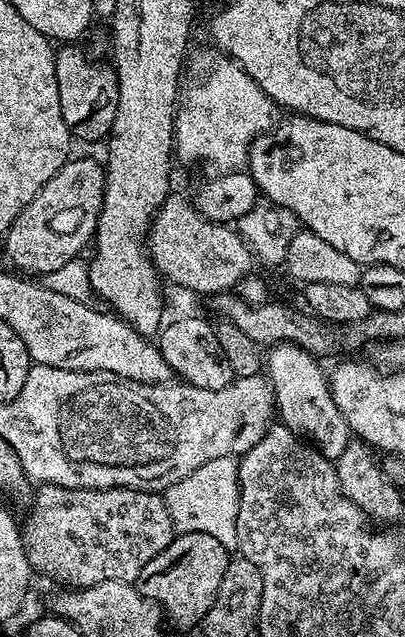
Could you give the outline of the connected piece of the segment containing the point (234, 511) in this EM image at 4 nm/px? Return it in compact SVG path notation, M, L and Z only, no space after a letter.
M235 456L218 457L198 467L186 479L174 483L163 494L166 507L170 511L172 528L177 534L205 533L214 535L229 551L237 548L236 524L240 506L240 471Z

